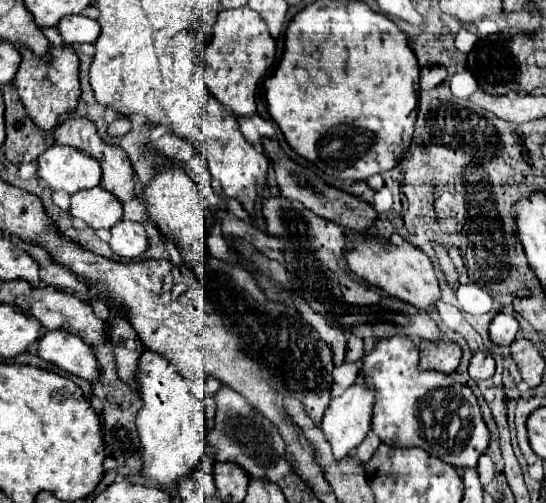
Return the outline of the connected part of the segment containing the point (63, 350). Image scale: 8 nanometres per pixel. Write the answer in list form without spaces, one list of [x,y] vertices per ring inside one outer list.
[[[55,330],[47,332],[37,344],[39,358],[87,382],[99,380],[99,362],[93,354],[93,348],[87,346],[81,338],[67,334],[65,330]]]

